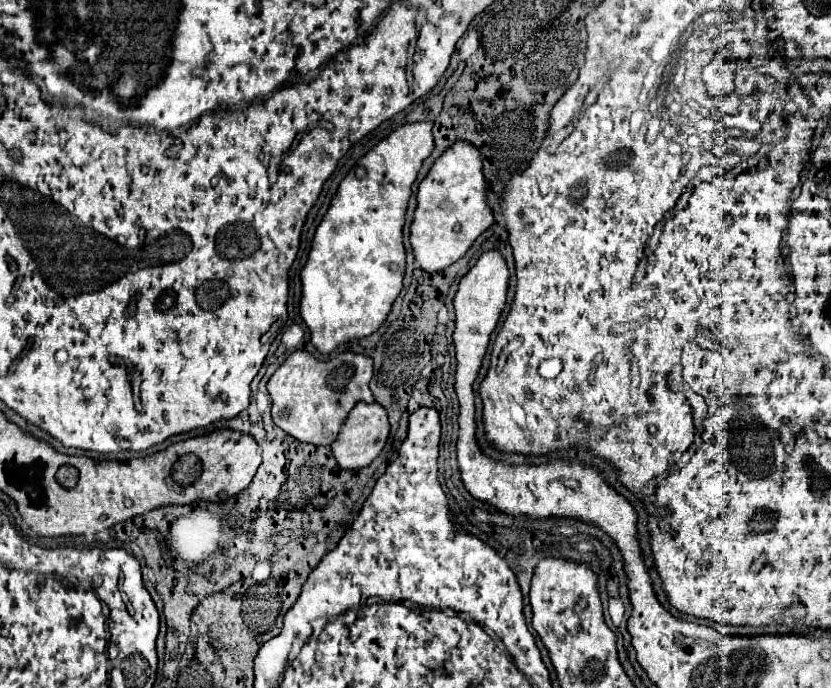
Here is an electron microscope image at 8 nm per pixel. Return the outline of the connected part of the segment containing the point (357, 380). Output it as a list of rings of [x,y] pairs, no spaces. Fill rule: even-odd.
[[[307,350],[293,352],[271,376],[267,390],[273,402],[273,422],[299,442],[331,446],[357,402],[373,402],[369,380],[373,362],[369,356],[343,352],[331,360],[317,360]]]

